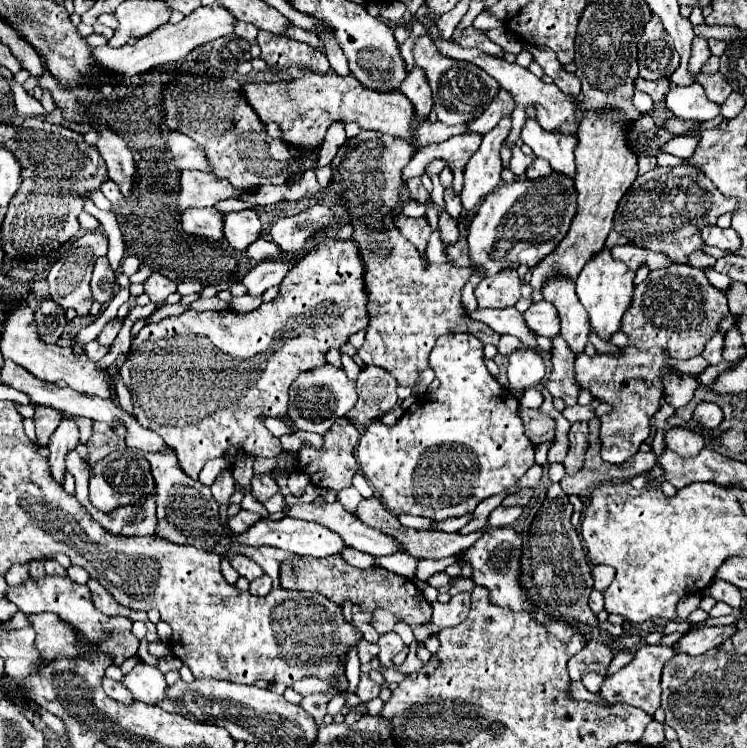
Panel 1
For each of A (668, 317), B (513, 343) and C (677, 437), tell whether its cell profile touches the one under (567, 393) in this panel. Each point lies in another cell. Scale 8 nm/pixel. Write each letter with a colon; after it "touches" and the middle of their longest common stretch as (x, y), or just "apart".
A: touches (572, 375)
B: apart
C: apart

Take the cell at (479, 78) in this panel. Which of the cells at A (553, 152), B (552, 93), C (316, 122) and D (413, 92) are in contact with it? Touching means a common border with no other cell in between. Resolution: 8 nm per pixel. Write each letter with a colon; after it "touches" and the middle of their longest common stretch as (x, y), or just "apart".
A: apart
B: touches (468, 62)
C: touches (451, 125)
D: touches (426, 82)

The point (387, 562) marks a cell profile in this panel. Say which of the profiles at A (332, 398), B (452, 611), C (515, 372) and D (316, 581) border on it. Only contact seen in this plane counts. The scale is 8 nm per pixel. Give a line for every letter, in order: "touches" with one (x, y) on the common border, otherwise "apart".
A: apart
B: apart
C: apart
D: touches (392, 572)

